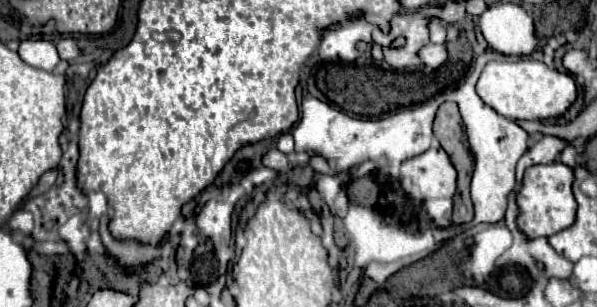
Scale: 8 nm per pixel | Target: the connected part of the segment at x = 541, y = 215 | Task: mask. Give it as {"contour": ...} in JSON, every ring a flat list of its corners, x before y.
{"contour":[[561,161,547,163,547,165,533,165,525,171,523,187,517,193,517,205,521,209,517,223,525,231,527,237,531,237,531,239,543,237,543,235,547,237,547,235,553,235,573,223,575,209,577,209,577,201,571,191,573,181,575,181,573,167,569,167]]}

